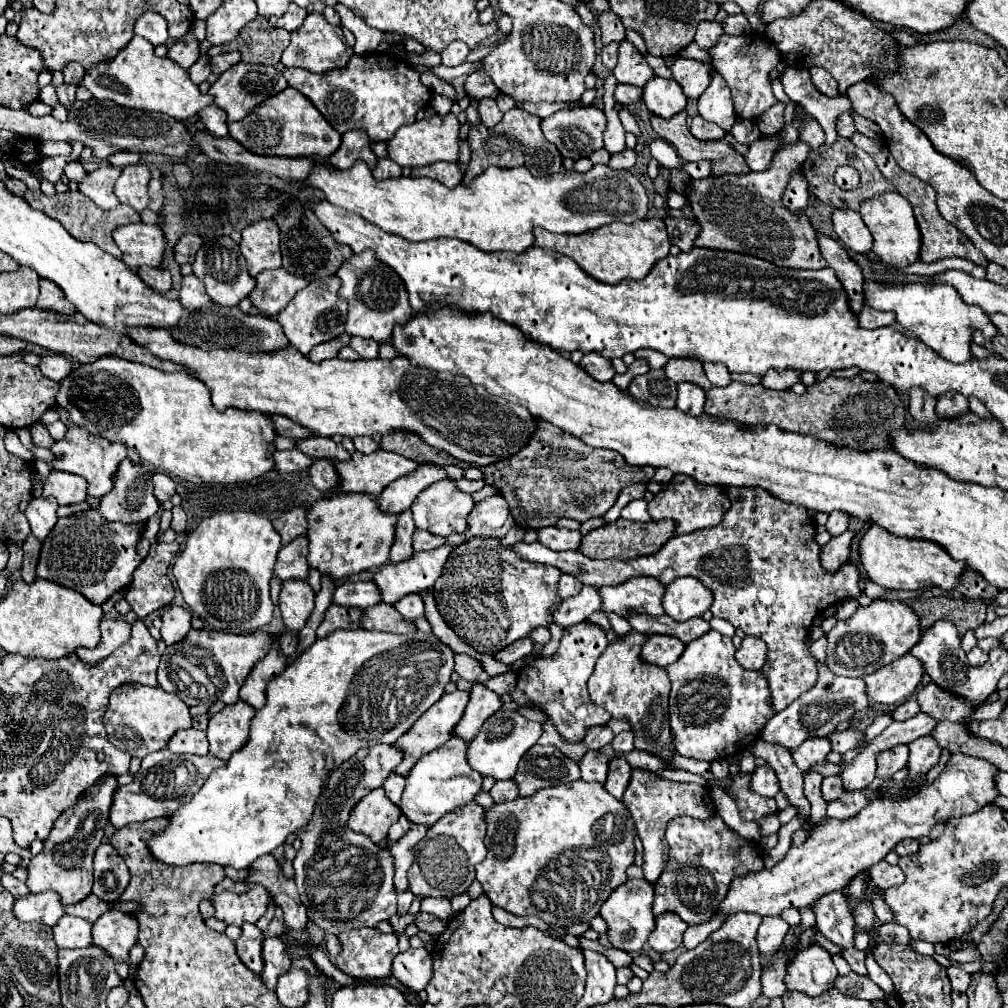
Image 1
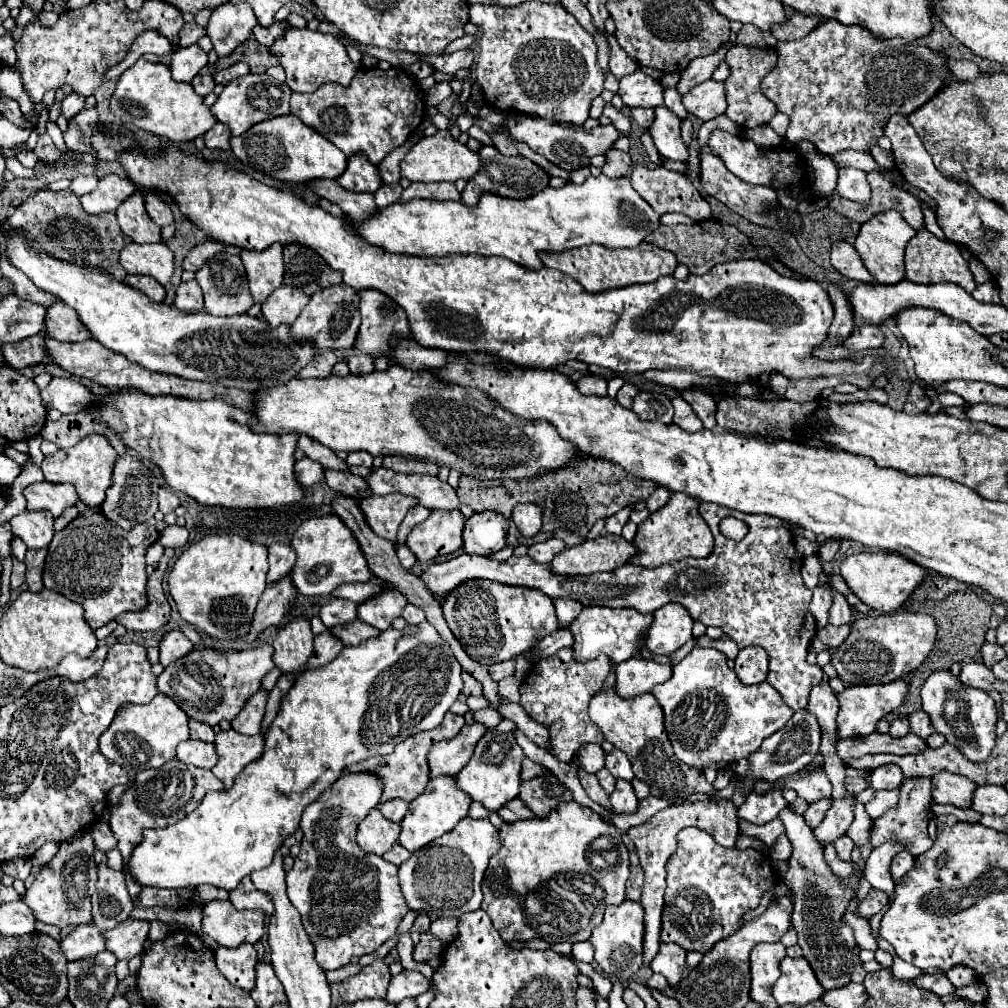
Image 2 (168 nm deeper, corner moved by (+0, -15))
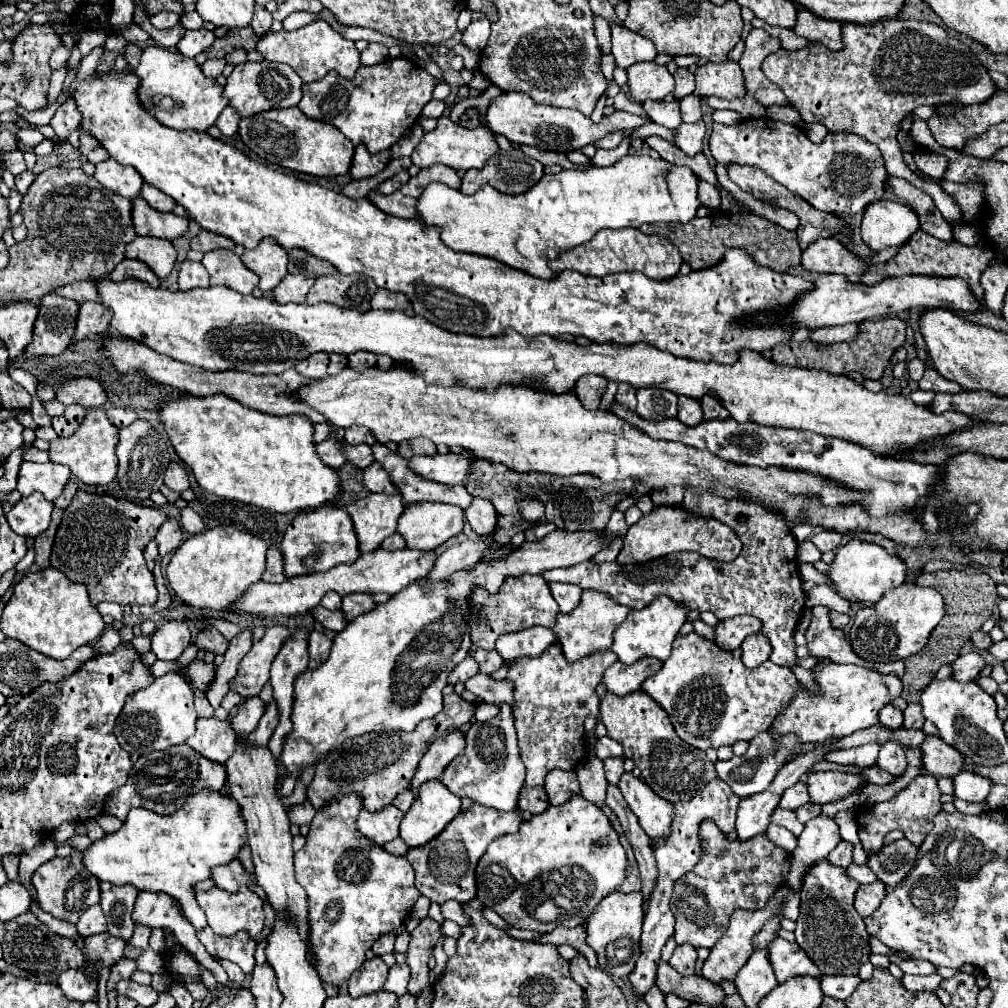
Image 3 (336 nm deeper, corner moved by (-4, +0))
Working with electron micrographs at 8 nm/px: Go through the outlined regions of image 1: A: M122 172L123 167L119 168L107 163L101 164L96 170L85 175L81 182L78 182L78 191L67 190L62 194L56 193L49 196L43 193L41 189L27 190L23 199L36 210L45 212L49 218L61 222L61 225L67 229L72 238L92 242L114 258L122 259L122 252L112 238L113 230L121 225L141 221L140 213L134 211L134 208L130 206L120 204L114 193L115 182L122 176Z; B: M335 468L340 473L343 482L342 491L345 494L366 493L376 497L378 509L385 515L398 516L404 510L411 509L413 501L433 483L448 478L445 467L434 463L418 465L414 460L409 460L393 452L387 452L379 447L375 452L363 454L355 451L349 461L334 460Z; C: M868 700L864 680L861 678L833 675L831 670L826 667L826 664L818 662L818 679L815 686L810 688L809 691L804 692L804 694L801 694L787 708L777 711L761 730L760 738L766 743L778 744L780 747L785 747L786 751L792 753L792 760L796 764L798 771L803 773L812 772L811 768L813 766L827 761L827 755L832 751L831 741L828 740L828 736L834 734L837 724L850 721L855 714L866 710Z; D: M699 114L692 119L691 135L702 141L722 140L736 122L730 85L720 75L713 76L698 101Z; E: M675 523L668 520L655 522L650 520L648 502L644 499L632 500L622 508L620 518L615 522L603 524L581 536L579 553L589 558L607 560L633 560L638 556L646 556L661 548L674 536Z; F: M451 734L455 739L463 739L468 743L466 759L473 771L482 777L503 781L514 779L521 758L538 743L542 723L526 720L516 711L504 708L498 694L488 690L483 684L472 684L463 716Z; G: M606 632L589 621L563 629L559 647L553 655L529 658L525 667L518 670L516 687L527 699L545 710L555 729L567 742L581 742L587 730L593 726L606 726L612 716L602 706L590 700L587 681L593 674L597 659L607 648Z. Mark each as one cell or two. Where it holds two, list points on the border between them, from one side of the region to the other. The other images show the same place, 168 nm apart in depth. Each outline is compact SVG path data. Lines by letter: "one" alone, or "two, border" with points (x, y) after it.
A: two, border (78, 191), (86, 195), (102, 209), (107, 210), (120, 205)
B: two, border (418, 465), (410, 474), (395, 479), (375, 496)
C: two, border (827, 737), (816, 736), (808, 738), (791, 752)
D: two, border (698, 115), (716, 123), (726, 131)
E: two, border (620, 517), (634, 522), (650, 520)
F: two, border (502, 707), (497, 709), (467, 742)
G: one

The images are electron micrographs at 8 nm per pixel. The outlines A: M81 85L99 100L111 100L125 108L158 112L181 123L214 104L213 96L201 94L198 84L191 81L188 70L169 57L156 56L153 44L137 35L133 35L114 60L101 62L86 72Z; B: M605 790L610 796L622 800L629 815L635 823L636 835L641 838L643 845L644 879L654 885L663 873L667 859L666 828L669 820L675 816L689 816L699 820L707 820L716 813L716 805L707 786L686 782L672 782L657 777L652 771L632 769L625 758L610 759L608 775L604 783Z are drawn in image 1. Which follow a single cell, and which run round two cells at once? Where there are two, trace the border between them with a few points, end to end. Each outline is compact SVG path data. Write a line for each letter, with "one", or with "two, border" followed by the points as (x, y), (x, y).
A: one
B: two, border (632, 769), (627, 784), (622, 799)

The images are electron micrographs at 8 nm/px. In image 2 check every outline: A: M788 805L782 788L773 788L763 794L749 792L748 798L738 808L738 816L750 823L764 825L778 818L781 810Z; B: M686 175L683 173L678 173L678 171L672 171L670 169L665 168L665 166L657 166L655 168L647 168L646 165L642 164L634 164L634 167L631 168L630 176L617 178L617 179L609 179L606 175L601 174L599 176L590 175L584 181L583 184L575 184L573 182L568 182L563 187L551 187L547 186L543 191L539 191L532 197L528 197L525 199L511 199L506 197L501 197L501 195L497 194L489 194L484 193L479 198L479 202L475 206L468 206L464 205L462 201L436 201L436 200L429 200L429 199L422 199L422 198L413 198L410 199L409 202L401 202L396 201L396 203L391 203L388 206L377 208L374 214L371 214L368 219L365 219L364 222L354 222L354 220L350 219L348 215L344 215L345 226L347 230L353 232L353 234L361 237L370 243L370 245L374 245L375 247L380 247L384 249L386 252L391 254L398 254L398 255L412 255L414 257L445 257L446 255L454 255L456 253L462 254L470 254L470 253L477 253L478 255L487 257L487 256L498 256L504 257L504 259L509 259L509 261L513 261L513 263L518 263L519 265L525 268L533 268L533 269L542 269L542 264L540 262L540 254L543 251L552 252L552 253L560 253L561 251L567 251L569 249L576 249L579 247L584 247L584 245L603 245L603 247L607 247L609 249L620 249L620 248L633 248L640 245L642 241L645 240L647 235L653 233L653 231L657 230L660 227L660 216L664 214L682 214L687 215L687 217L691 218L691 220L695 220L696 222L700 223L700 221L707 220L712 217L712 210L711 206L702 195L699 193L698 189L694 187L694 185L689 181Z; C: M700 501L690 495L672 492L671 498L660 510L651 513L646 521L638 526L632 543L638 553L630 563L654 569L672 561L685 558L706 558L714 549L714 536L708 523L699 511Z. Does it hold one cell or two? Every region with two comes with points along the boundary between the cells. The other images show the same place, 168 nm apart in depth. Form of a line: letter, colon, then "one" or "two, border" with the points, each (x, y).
A: one
B: two, border (630, 176), (629, 179), (632, 187), (659, 216)
C: one

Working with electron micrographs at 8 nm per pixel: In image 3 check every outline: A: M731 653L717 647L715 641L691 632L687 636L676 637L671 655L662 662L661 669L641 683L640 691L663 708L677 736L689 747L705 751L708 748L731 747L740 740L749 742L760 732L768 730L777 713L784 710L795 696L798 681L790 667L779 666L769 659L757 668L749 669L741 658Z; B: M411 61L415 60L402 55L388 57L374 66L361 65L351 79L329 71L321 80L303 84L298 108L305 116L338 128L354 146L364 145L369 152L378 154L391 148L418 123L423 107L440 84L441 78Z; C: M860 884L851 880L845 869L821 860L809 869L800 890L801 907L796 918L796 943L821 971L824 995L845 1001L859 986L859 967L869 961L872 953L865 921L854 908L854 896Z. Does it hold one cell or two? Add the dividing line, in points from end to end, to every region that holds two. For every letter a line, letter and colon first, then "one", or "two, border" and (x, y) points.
A: one
B: one
C: two, border (822, 975), (840, 974), (857, 975)

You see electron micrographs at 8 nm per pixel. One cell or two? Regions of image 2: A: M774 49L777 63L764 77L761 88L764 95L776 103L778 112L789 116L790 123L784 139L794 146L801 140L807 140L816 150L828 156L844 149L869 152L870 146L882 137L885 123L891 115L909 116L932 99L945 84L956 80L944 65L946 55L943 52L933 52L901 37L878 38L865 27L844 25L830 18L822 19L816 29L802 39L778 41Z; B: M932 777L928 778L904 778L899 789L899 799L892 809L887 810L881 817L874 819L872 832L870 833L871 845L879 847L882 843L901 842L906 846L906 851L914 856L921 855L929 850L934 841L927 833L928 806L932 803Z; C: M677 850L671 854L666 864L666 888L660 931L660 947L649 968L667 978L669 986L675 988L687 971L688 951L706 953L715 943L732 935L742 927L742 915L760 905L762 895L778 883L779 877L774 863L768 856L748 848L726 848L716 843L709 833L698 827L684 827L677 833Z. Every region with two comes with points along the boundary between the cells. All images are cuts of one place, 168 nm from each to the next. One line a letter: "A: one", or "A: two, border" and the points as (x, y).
A: one
B: one
C: two, border (660, 942), (677, 943), (687, 952)

